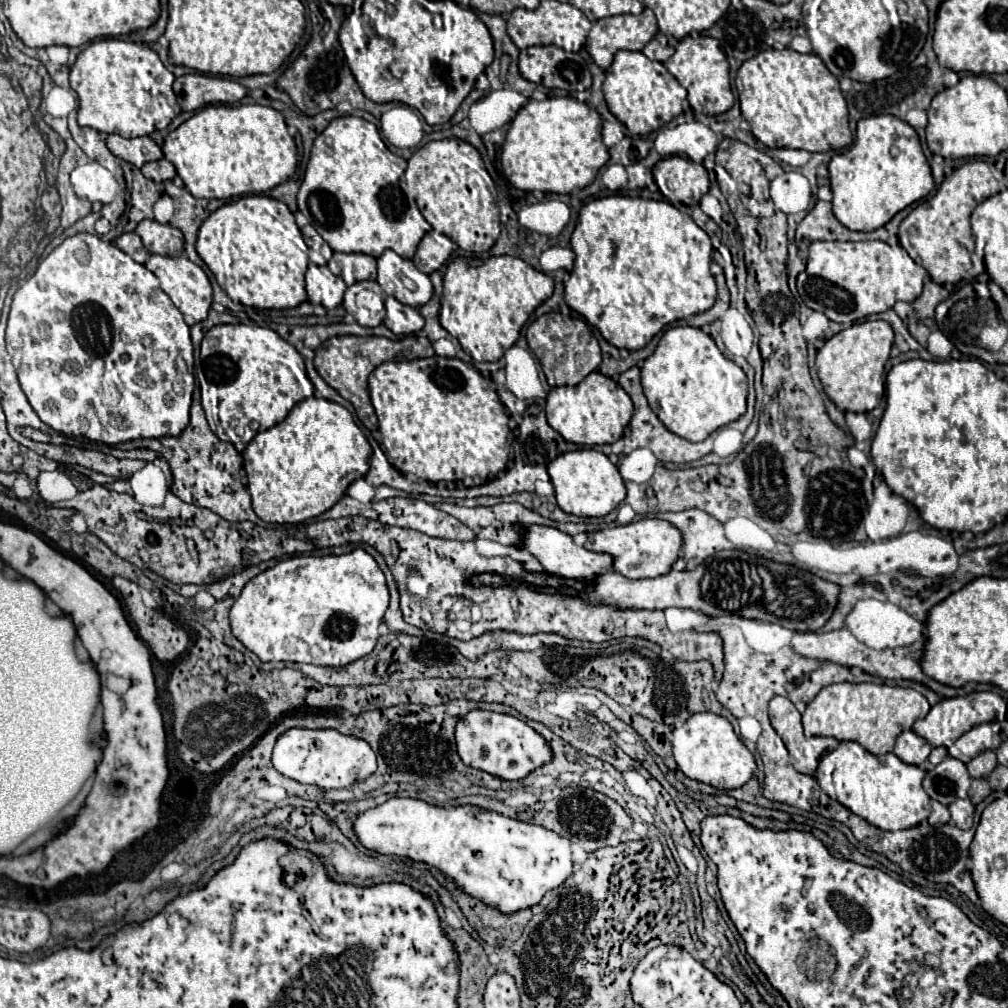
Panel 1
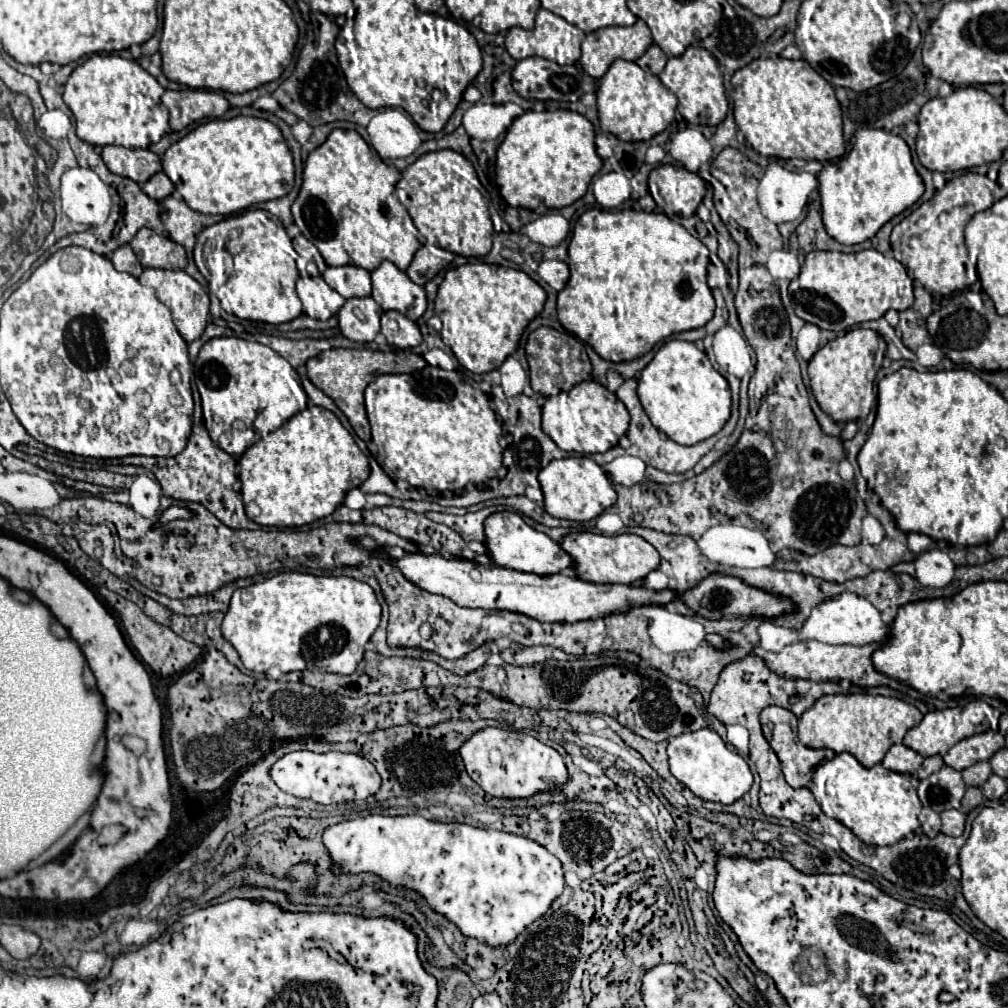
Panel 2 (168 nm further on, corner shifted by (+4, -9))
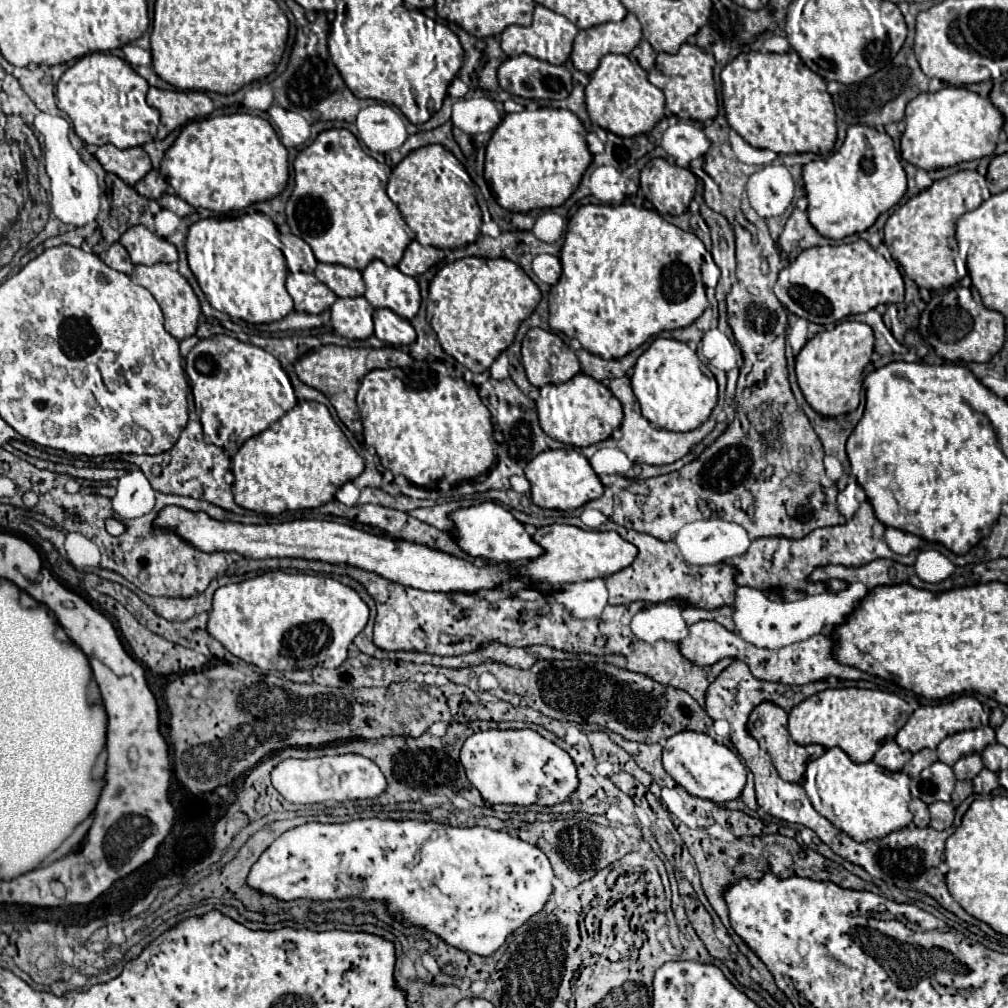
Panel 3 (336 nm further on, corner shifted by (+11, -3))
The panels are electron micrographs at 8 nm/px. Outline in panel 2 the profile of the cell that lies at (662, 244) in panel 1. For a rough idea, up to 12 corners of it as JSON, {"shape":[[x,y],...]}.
{"shape":[[592,208],[558,320],[608,362],[714,316],[708,248]]}

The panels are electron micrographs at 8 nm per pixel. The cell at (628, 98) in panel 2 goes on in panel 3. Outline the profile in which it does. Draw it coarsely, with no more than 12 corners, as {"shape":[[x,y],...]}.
{"shape":[[607,54],[585,88],[591,124],[645,134],[665,94],[641,66]]}

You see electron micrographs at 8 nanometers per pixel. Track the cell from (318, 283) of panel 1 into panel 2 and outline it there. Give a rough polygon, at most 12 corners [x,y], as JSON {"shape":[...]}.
{"shape":[[320,276],[296,282],[304,314],[328,320],[346,302]]}

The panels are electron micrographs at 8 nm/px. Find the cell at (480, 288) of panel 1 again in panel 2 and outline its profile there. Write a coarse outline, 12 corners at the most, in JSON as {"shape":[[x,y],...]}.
{"shape":[[498,264],[446,272],[442,342],[498,370],[542,312],[544,288]]}

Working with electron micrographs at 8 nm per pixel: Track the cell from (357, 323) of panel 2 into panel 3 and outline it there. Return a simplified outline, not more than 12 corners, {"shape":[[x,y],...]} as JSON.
{"shape":[[365,296],[337,298],[337,334],[365,340],[373,334],[373,306]]}

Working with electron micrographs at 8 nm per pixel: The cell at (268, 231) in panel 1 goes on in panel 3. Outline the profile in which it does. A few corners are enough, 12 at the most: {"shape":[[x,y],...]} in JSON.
{"shape":[[263,212],[211,216],[187,260],[215,310],[293,310],[279,230]]}

